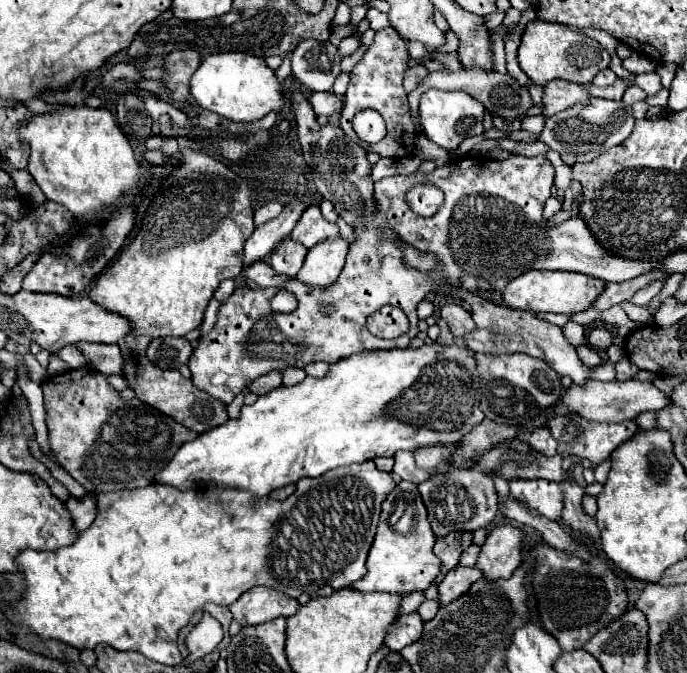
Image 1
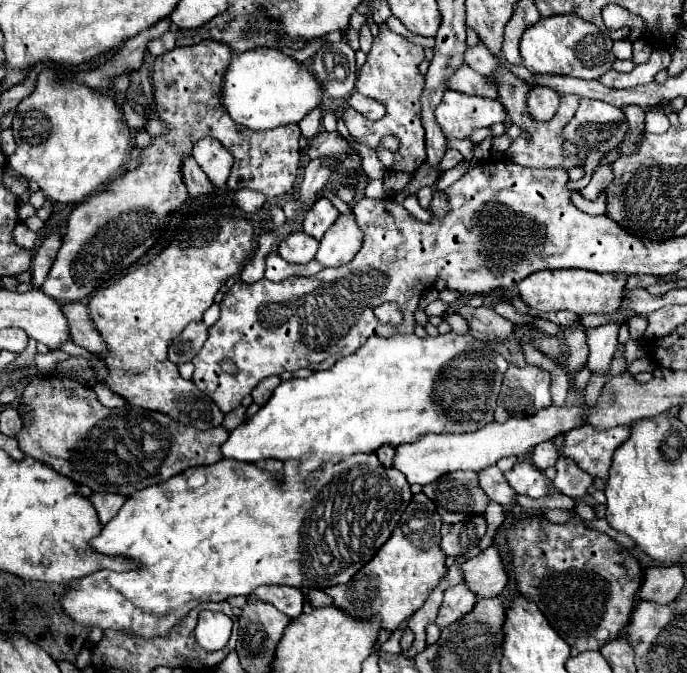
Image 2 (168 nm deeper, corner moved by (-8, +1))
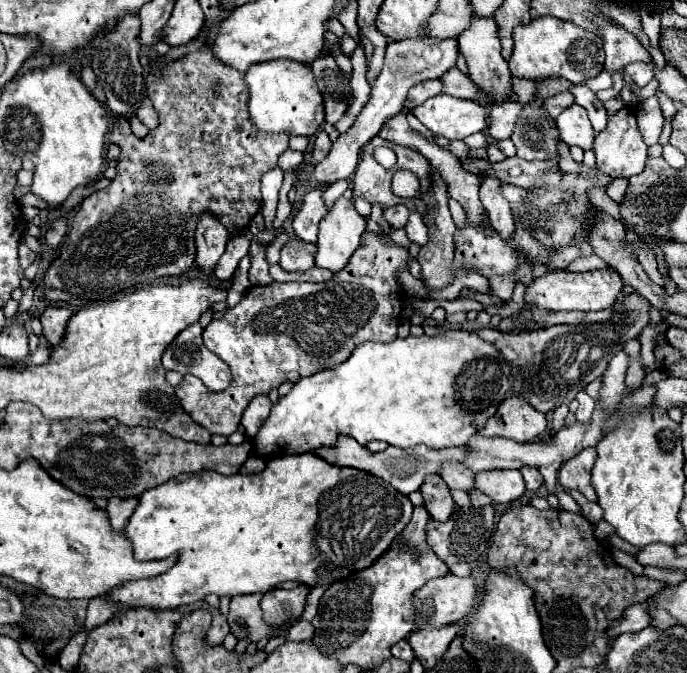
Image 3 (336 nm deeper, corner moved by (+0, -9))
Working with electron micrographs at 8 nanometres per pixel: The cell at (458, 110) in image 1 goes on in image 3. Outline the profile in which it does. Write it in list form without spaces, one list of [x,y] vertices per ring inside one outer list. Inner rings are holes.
[[[447,94],[433,96],[417,106],[415,116],[433,134],[449,140],[465,140],[475,132],[487,130],[487,112],[479,102],[461,100]]]

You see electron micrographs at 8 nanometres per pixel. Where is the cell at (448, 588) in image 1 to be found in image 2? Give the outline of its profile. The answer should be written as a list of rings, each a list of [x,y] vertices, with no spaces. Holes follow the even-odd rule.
[[[463,582],[457,584],[457,586],[453,586],[453,588],[449,588],[449,590],[445,592],[443,604],[441,604],[441,608],[439,608],[439,616],[437,616],[437,620],[435,620],[437,628],[443,630],[443,628],[447,628],[449,624],[461,620],[465,614],[469,614],[469,612],[473,610],[475,600],[477,600],[477,598],[463,586]]]

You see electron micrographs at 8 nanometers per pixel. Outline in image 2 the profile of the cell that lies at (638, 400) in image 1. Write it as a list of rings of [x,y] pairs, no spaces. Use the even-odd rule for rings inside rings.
[[[577,398],[573,404],[567,404],[567,406],[549,406],[545,410],[539,410],[537,414],[533,416],[525,416],[525,418],[509,418],[507,422],[499,424],[499,422],[491,422],[487,426],[483,426],[481,430],[475,430],[475,432],[467,432],[467,434],[425,434],[423,438],[419,438],[419,442],[413,442],[413,444],[403,444],[403,446],[397,446],[395,448],[395,458],[393,458],[393,468],[401,470],[407,478],[409,484],[431,484],[433,480],[437,480],[439,476],[447,474],[447,472],[455,472],[455,470],[473,470],[473,472],[479,472],[491,464],[495,464],[499,458],[505,458],[505,456],[523,456],[527,454],[533,446],[537,446],[539,442],[545,442],[545,440],[551,440],[555,434],[559,432],[569,432],[573,428],[579,428],[583,426],[585,422],[585,414],[589,414],[589,410],[593,408],[587,408],[585,406],[585,400],[583,398]]]

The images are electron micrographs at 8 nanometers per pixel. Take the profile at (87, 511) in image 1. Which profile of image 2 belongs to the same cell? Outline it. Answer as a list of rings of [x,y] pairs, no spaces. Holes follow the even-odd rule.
[[[93,494],[89,500],[93,502],[101,524],[105,526],[119,512],[119,508],[125,504],[127,496],[123,496],[123,494]]]

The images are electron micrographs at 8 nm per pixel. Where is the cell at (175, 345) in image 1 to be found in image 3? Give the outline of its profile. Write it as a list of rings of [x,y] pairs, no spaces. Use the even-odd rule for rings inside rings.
[[[191,324],[179,332],[163,354],[163,366],[165,370],[175,370],[183,376],[195,374],[207,388],[227,390],[231,384],[231,372],[221,358],[207,352],[201,332],[203,328],[199,324]]]

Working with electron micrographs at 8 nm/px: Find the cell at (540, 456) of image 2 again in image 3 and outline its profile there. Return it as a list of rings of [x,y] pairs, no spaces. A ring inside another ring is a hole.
[[[523,466],[521,474],[525,478],[525,484],[527,484],[529,492],[537,492],[543,486],[543,476],[541,476],[539,468],[535,468],[535,466]]]

